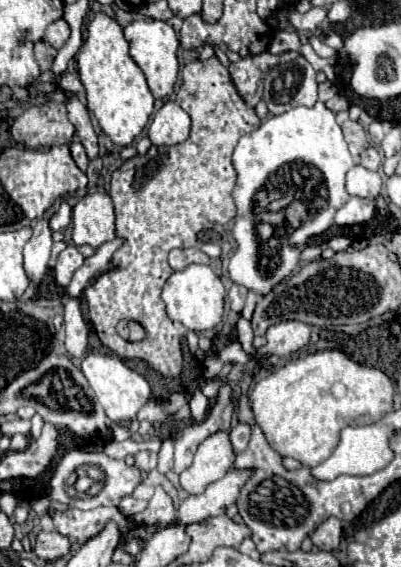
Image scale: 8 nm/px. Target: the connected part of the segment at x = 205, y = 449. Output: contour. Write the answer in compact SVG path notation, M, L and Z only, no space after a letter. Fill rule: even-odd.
M217 431L197 447L191 467L181 473L181 487L189 495L199 495L207 485L219 481L231 469L233 461L235 453L231 449L229 435L225 431Z

